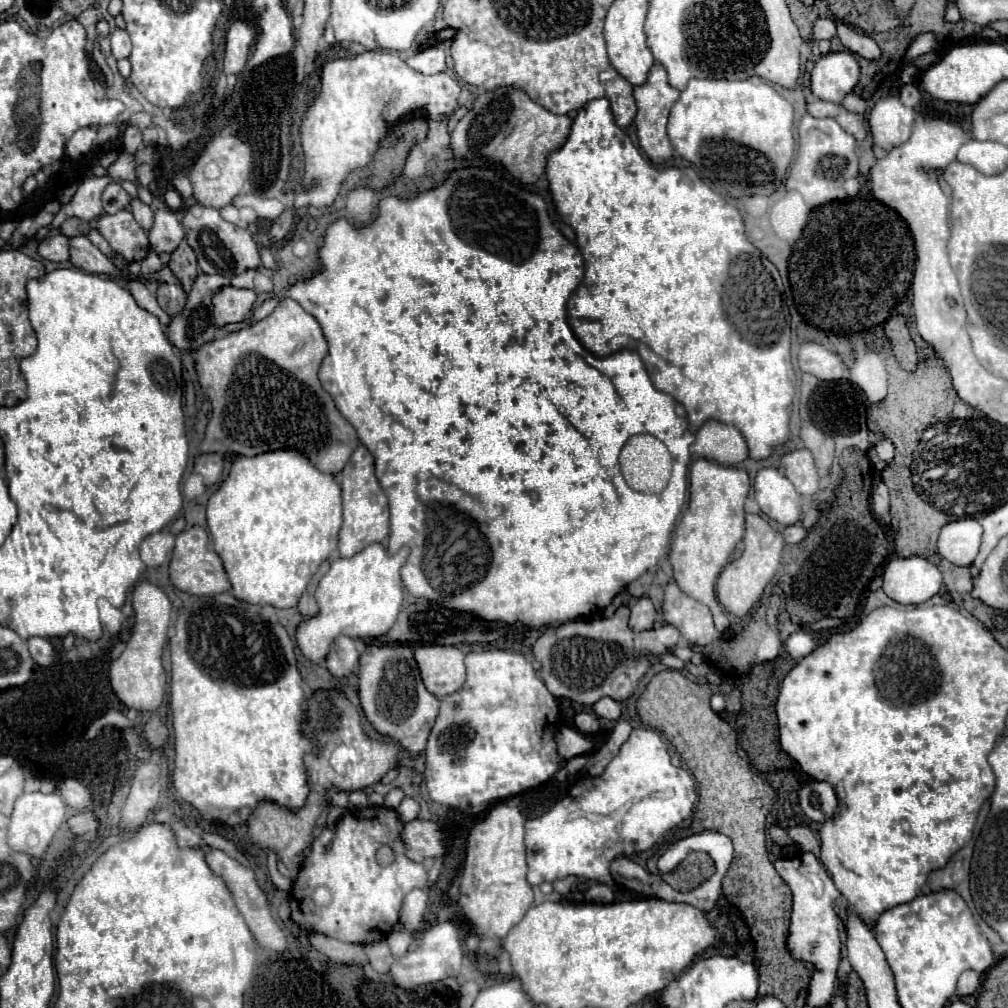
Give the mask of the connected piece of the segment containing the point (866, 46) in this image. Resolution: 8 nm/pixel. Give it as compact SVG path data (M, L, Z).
M836 22L836 28L838 28L838 38L844 44L844 48L848 48L854 54L864 56L866 60L878 60L880 58L880 48L870 36L860 34L842 22Z

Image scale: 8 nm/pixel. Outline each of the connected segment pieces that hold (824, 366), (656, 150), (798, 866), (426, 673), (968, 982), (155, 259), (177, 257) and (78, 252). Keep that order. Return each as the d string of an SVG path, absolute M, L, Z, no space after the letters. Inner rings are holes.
M806 342L800 346L798 364L802 372L808 372L820 380L840 380L848 370L836 352L816 342Z
M656 64L650 74L648 80L642 86L634 88L634 100L638 106L638 114L636 114L636 136L638 136L638 144L644 150L644 154L654 162L654 164L664 164L666 160L672 158L674 148L670 144L670 138L666 134L666 122L668 122L668 112L672 108L672 104L680 98L678 90L672 88L668 84L668 76L664 66Z
M804 852L796 858L790 860L776 860L776 870L782 876L782 880L788 884L792 890L792 914L790 914L790 928L788 928L788 940L786 940L786 950L804 962L814 962L814 974L810 978L808 986L808 1006L826 1006L830 1002L832 990L834 990L834 980L836 980L836 970L840 964L840 952L842 952L842 942L840 942L840 932L838 924L840 920L846 918L848 908L842 906L842 916L840 916L840 892L834 886L832 878L826 874L824 864L810 852Z
M418 646L414 660L430 694L444 698L464 684L464 654L454 646Z
M966 970L958 980L956 994L958 996L970 996L978 990L978 986L980 986L980 974L976 974L974 970Z
M153 251L148 253L147 257L140 262L140 265L143 274L153 273L163 268L160 256Z
M186 240L180 242L180 246L172 252L168 268L174 272L174 276L180 280L182 288L190 292L196 276L198 276L198 262L194 256L194 250L188 246Z
M86 236L72 238L70 262L76 268L82 268L84 272L90 272L90 274L104 274L104 276L112 276L118 280L124 278L122 270L116 264L112 264L112 260L104 256Z

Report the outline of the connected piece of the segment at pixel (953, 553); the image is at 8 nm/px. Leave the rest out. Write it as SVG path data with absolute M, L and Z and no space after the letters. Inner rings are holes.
M974 518L948 522L938 537L938 553L956 566L970 566L978 554L982 526Z

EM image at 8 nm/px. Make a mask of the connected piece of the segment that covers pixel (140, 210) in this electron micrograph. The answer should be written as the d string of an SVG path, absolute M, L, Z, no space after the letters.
M136 198L136 200L132 200L132 214L134 214L136 222L144 228L144 232L150 232L152 224L154 224L154 212L150 210L150 206L146 206L144 202L140 202Z

